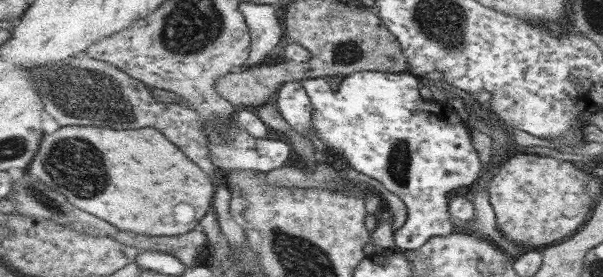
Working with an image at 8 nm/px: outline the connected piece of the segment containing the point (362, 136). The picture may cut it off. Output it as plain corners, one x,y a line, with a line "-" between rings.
352,72
343,77
337,90
333,90
333,82
329,82
329,78
305,78
297,82
311,100
312,124
315,128
313,136
320,152
329,152
335,154
335,158
344,158
347,166
357,170
359,174
377,180
404,202
407,218
403,226
393,233
398,250
413,251
429,238
447,236
455,230
458,222
448,213
449,198
453,198
453,194
469,191
476,185
477,178
481,178
486,172
471,142
469,121
461,118
461,114
451,109
447,102
421,99
418,92
420,77
409,72

